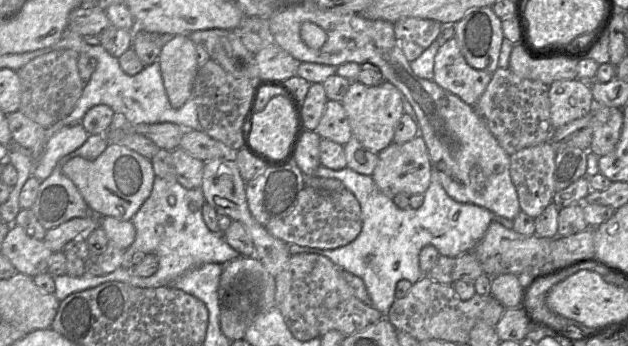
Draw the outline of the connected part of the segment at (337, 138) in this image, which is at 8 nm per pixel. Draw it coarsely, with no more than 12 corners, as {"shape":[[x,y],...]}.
{"shape":[[328,100],[315,132],[344,146],[353,132],[341,102]]}

